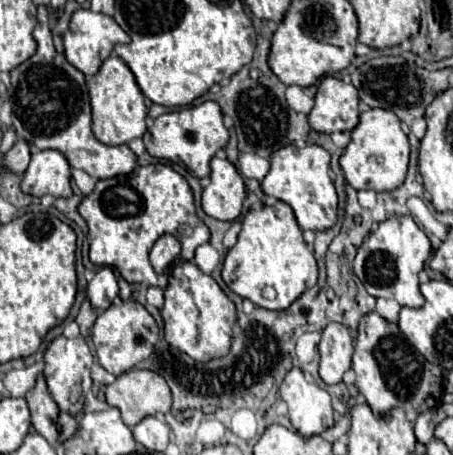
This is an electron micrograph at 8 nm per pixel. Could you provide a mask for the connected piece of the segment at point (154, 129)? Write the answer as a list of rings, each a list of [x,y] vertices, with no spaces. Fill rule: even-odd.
[[[211,100],[199,106],[157,116],[153,120],[153,126],[147,128],[143,136],[143,142],[151,156],[169,160],[169,162],[183,162],[197,178],[209,176],[209,160],[215,156],[217,150],[225,148],[227,140],[229,140],[229,132],[223,126],[221,108],[217,102],[211,102]]]

